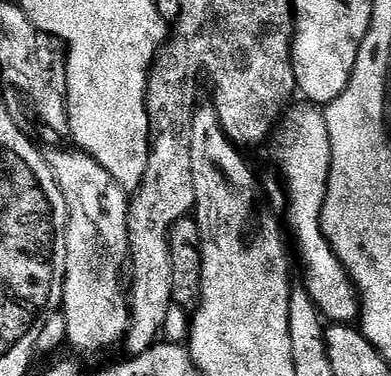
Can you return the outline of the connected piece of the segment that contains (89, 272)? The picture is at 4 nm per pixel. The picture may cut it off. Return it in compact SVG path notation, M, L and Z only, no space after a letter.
M65 149L48 150L47 160L49 169L53 173L55 183L59 187L59 191L63 195L63 199L67 203L67 213L69 215L69 225L65 229L65 246L67 247L67 259L65 260L65 286L63 287L63 295L61 296L61 309L65 314L65 335L68 344L73 345L77 350L85 353L93 353L107 349L115 344L119 345L125 338L125 334L129 332L129 299L127 296L127 285L119 281L121 277L121 269L123 265L128 266L131 258L129 255L129 202L126 190L118 185L117 180L100 165L100 163L90 157L87 153L80 151L72 151L68 153Z

